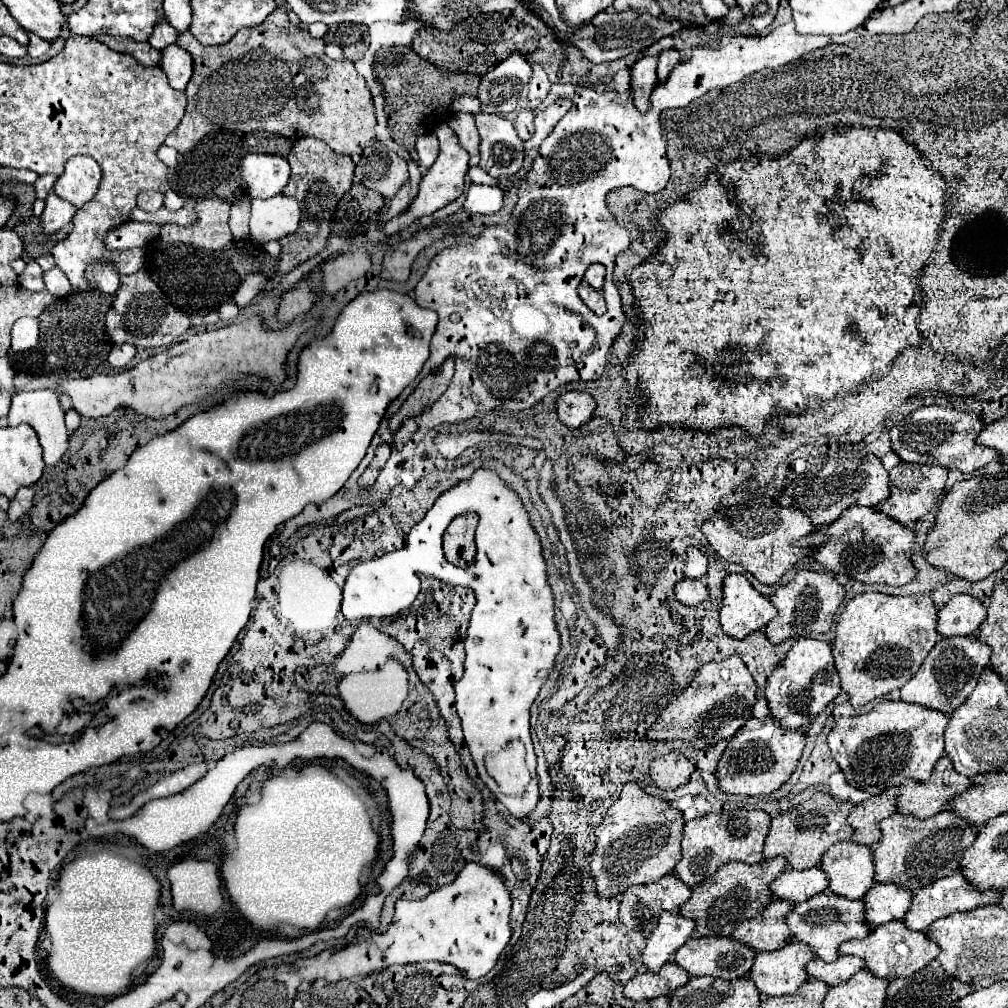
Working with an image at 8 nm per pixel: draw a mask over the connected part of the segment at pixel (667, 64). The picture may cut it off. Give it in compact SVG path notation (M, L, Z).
M663 50L659 54L659 64L657 64L657 76L659 76L659 82L665 82L671 74L671 70L681 62L681 56L677 50Z

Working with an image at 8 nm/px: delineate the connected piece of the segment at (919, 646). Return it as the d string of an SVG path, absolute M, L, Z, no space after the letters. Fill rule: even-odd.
M865 592L847 602L835 628L833 660L841 678L841 690L849 696L853 708L861 708L871 700L887 696L891 690L905 686L905 682L913 678L915 670L919 670L937 642L939 634L935 630L935 622L937 610L927 596L887 596L879 592Z

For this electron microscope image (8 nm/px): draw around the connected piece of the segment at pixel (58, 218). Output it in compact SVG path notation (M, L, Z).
M49 194L47 200L45 200L45 212L41 216L41 222L43 222L43 230L45 234L53 234L57 232L59 228L63 228L65 224L71 222L73 214L75 214L75 206L63 198L59 198L57 194Z

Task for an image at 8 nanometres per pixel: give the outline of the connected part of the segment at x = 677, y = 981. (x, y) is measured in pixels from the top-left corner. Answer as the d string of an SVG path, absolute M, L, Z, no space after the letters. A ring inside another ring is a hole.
M667 962L657 974L637 974L633 976L623 990L623 996L629 1000L653 1000L659 996L669 996L673 990L683 986L689 980L685 970L679 970L673 962Z

